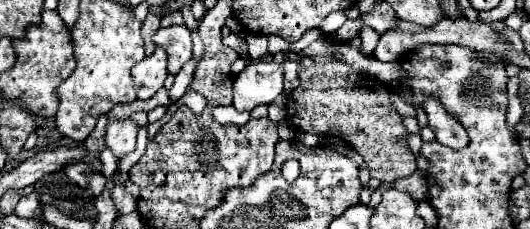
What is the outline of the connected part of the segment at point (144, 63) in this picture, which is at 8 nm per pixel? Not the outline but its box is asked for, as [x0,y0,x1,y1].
[133,48,167,100]

